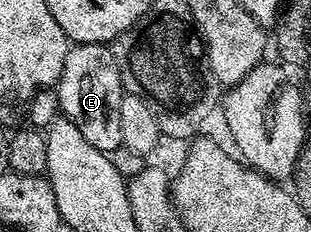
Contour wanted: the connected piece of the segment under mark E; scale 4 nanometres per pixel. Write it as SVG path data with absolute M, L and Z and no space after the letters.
M101 42L72 45L65 56L65 68L59 77L57 89L62 117L77 124L81 136L85 136L93 148L112 152L122 147L119 109L125 91L110 45Z

